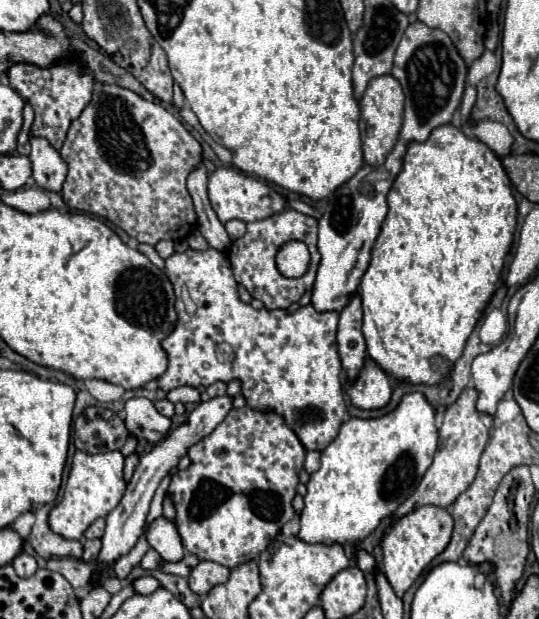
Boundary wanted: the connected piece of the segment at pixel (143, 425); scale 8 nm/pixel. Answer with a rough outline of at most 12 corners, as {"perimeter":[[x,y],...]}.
{"perimeter":[[144,397],[126,401],[126,429],[156,445],[168,437],[172,419]]}

